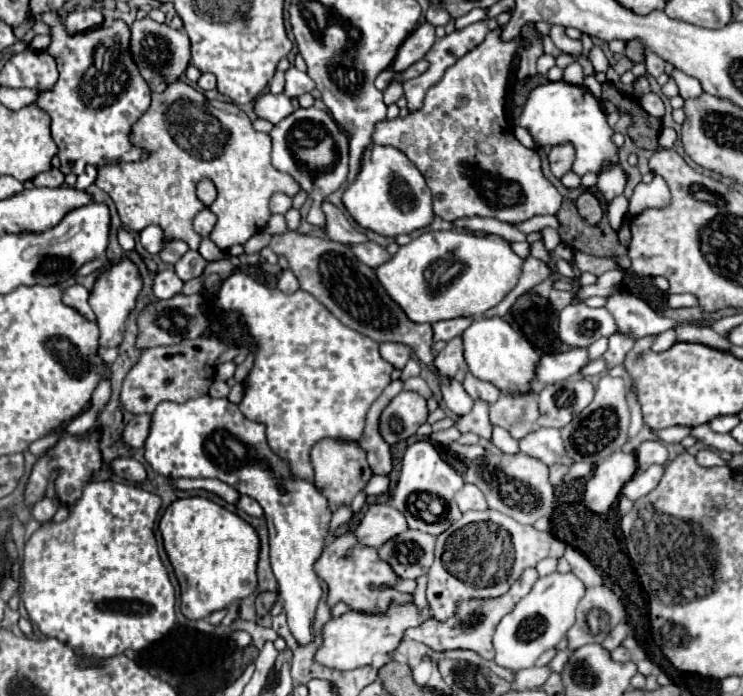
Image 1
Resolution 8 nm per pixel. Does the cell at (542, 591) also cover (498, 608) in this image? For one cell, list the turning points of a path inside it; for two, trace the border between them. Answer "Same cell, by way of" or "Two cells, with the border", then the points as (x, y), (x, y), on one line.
Two cells, with the border (492, 662), (495, 657), (493, 636), (498, 623), (500, 623), (502, 617), (510, 613), (531, 591), (539, 577)

